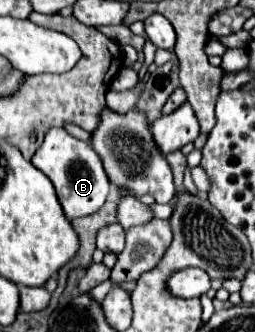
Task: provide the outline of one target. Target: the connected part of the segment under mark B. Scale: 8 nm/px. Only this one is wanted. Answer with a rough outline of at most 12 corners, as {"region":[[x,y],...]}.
{"region":[[48,131],[32,165],[70,221],[96,213],[110,181],[98,153]]}

